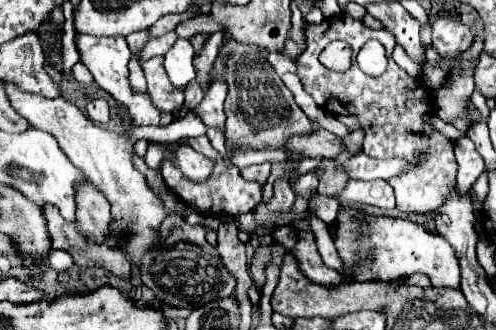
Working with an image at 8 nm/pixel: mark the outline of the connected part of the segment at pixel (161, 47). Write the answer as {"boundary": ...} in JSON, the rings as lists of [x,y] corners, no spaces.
{"boundary":[[[168,32],[168,34],[164,34],[164,36],[152,38],[152,40],[142,48],[142,62],[150,60],[152,56],[164,56],[164,54],[174,46],[176,40],[178,40],[176,32]]]}

